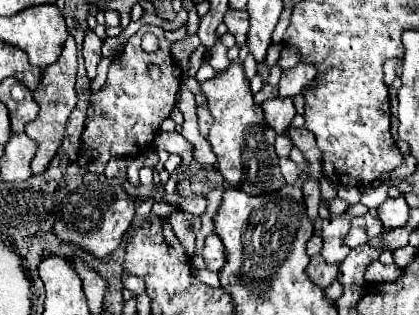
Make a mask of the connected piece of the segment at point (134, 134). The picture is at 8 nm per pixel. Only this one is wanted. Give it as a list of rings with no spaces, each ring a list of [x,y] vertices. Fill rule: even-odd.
[[[143,26],[137,34],[133,34],[123,52],[115,58],[107,72],[107,82],[105,86],[91,94],[91,106],[93,106],[93,118],[85,122],[85,128],[81,132],[81,144],[79,152],[85,148],[93,150],[97,156],[89,160],[87,172],[103,174],[109,158],[125,158],[125,156],[137,156],[145,154],[151,144],[155,134],[159,132],[159,126],[165,118],[169,118],[175,100],[177,100],[177,90],[181,86],[181,68],[175,64],[169,52],[169,42],[163,36],[163,28],[159,26]],[[145,32],[151,32],[159,38],[159,50],[157,52],[143,52],[141,50],[141,36]],[[153,62],[161,68],[161,78],[151,80],[147,74],[147,64]]]

